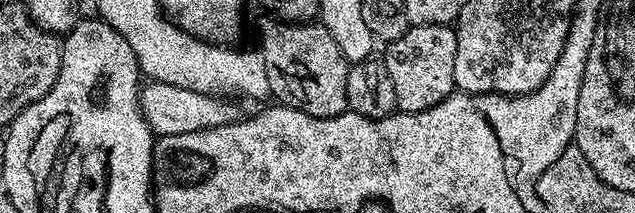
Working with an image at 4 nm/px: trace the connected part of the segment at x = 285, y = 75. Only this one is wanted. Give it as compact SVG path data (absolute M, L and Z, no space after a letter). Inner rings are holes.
M275 23L264 29L262 56L266 63L266 79L270 79L270 94L279 104L300 109L315 117L336 117L348 109L346 75L350 62L339 50L329 31L321 23Z

